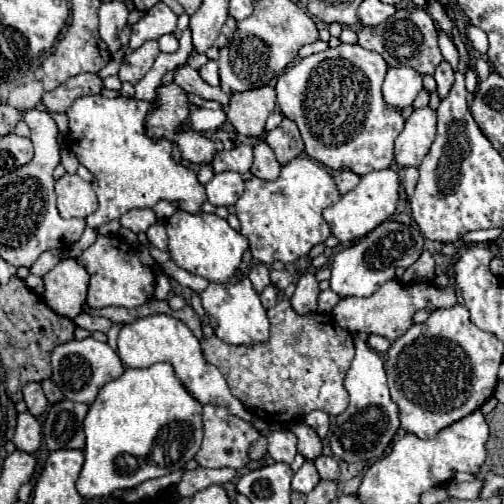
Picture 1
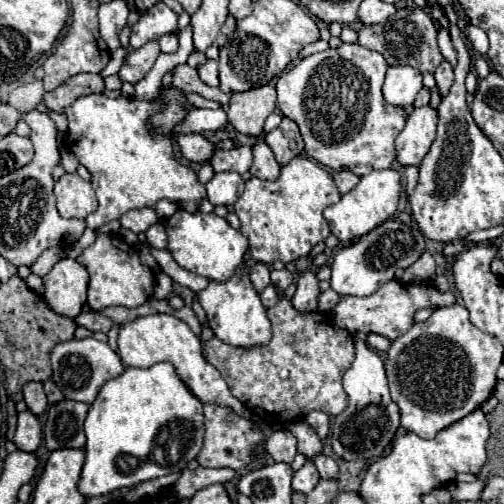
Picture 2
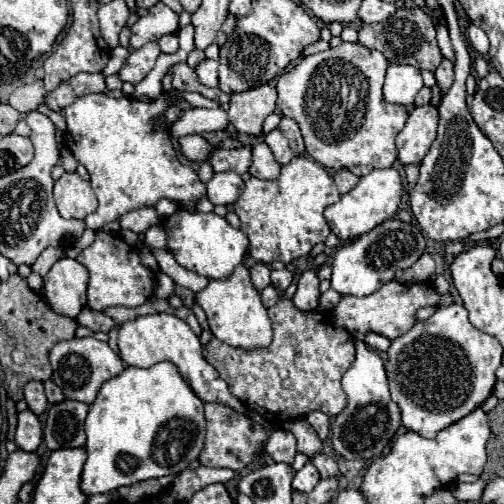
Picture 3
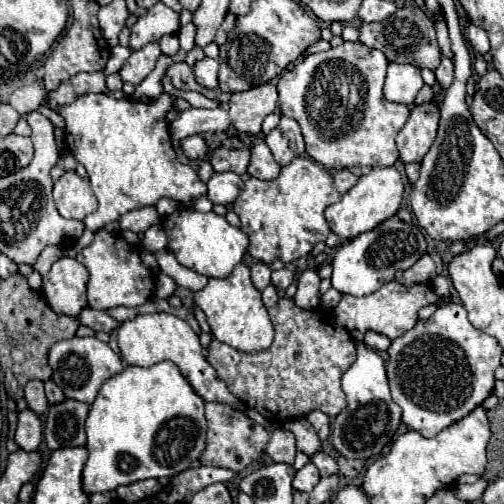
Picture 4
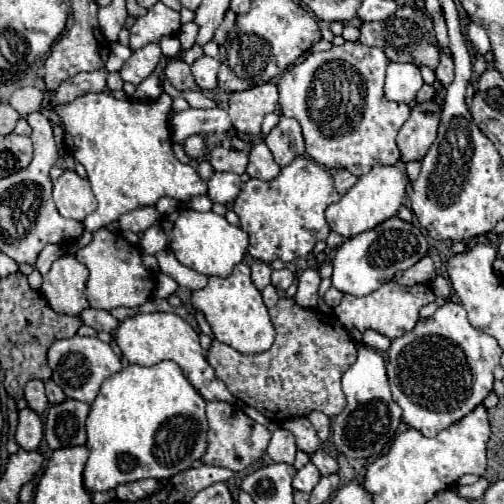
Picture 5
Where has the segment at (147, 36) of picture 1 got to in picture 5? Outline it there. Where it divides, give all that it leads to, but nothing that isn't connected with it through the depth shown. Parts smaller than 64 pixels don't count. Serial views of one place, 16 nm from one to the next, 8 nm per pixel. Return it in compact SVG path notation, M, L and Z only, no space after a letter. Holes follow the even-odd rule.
M162 2L154 4L148 14L140 16L130 28L130 48L138 50L150 42L160 42L166 34L176 34L180 30L180 14Z

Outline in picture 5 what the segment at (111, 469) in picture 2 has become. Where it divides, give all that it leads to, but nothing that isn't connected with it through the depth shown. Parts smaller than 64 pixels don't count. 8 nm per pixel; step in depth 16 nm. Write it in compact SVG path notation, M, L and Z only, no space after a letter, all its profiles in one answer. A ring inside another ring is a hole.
M160 362L150 368L130 364L122 372L110 376L96 400L92 402L88 420L86 420L86 434L88 434L88 462L84 468L84 488L88 492L106 492L114 490L120 484L144 480L144 478L170 478L178 472L192 466L194 460L206 452L206 432L208 422L204 414L204 398L194 390L188 378L182 374L180 366L174 362Z

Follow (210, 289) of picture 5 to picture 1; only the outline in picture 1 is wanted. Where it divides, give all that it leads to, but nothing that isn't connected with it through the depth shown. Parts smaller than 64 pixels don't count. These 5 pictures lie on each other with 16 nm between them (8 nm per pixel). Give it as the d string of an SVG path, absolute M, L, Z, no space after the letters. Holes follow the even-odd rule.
M232 278L226 284L210 284L204 292L200 292L200 298L202 298L202 306L204 306L206 314L210 316L210 324L214 328L214 334L220 340L224 340L228 344L236 344L236 346L268 340L270 322L268 322L266 310L260 304L260 298L248 278L242 278L242 280Z

